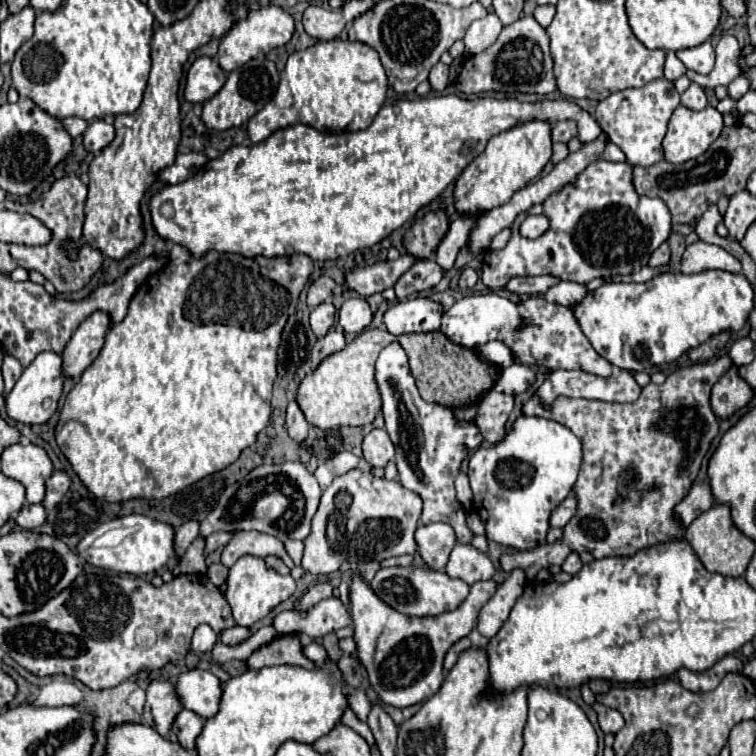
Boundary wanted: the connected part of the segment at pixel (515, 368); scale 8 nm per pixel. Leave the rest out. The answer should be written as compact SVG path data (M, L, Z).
M514 361L508 369L504 369L494 385L494 391L500 393L524 393L530 385L534 385L536 381L536 373L524 365Z

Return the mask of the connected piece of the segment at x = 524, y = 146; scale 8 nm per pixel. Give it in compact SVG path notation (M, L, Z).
M528 121L492 137L484 153L480 153L456 179L454 185L456 211L478 217L488 209L504 205L506 201L510 201L512 193L520 191L532 179L536 179L552 157L550 129L552 125L546 121Z

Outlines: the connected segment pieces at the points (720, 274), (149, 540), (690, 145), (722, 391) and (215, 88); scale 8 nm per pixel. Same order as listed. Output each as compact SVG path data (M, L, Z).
M710 269L692 275L680 271L662 273L644 283L606 283L600 289L590 291L572 311L580 329L604 359L626 371L648 371L678 359L688 349L698 347L720 331L740 331L746 325L752 307L754 291L742 273Z
M128 515L102 523L78 543L78 555L88 563L116 573L150 575L174 559L174 527L146 515Z
M680 105L668 123L668 133L662 141L664 161L684 163L700 157L720 135L722 115L714 107L692 111Z
M730 367L712 387L710 405L714 405L714 413L718 417L730 417L736 409L744 407L752 399L750 385L738 377L736 367Z
M198 57L186 73L184 99L190 103L204 103L222 89L224 81L226 75L214 59Z

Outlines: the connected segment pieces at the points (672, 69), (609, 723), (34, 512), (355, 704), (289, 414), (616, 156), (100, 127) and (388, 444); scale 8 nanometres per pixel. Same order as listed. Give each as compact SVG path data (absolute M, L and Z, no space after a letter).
M667 51L666 53L666 61L664 64L664 77L666 79L678 79L678 77L682 77L686 73L686 67L684 67L684 63L676 57L676 53L674 51Z
M594 703L594 711L598 715L598 725L600 725L602 733L616 733L624 727L624 719L616 709L608 709L600 703Z
M26 503L22 511L16 515L16 525L22 529L34 529L40 527L46 521L46 509L42 505L30 505Z
M350 689L350 691L348 691L348 705L350 705L350 709L358 715L360 721L366 721L368 713L370 713L370 701L368 701L368 697L366 697L364 691L360 691L360 689Z
M292 399L288 403L288 409L286 409L286 429L288 429L288 435L292 439L296 439L296 441L304 441L308 437L310 425L308 425L302 409L298 407L296 399Z
M608 141L601 158L609 162L625 161L626 157L622 150L611 141Z
M96 119L88 125L86 133L84 133L84 147L86 151L90 153L100 153L106 145L110 145L114 139L114 125L102 121L102 119Z
M372 429L368 435L364 435L362 451L364 451L364 461L370 467L386 467L386 463L394 459L394 445L386 429Z

